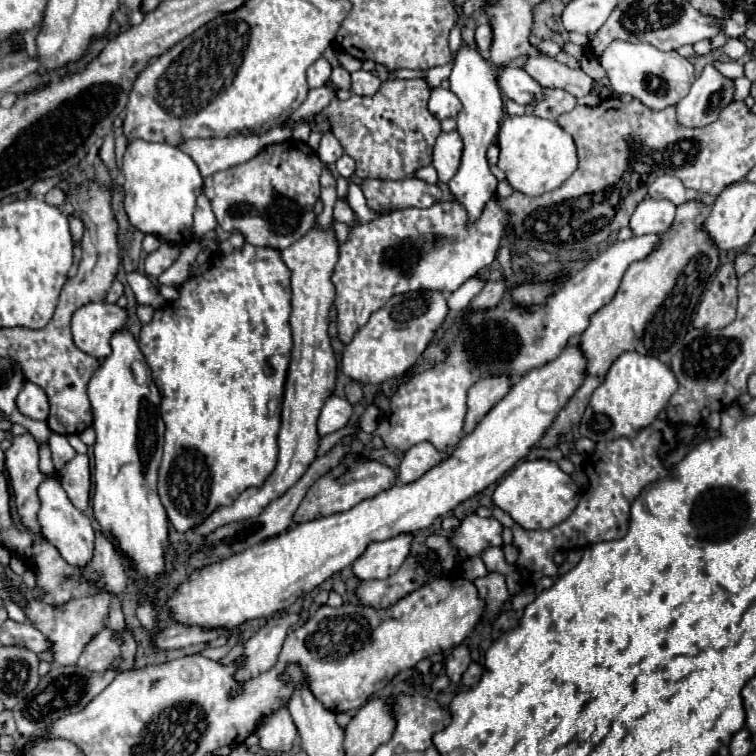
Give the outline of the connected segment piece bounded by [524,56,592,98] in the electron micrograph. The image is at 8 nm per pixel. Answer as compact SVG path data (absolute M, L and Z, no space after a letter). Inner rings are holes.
M550 56L528 58L524 70L544 88L562 88L568 94L582 98L592 90L592 78L582 70L572 70Z

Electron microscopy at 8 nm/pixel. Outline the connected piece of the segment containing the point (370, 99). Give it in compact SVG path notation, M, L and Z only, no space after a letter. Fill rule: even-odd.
M412 78L412 80L386 80L378 88L374 96L350 96L348 100L338 100L332 98L332 102L316 116L316 122L330 122L332 134L340 140L344 146L344 154L352 156L356 160L356 176L358 178L412 178L412 174L428 166L432 162L432 150L434 142L438 138L440 130L440 120L434 118L426 104L428 104L430 88L424 78Z

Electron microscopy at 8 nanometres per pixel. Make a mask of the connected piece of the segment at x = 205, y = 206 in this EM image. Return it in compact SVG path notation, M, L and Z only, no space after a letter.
M202 194L202 196L198 196L196 212L194 212L194 226L192 226L194 238L202 238L204 234L208 234L214 228L216 228L216 218L210 208L210 200L206 200L206 196Z

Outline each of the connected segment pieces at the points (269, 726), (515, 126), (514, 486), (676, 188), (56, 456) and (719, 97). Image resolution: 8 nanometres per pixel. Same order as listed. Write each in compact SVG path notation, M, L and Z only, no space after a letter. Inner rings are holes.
M286 706L278 708L258 730L258 742L264 750L290 750L296 738L296 726Z
M534 114L508 116L502 120L498 130L500 160L498 166L504 170L510 186L522 194L538 196L558 188L578 166L576 144L556 122L538 118Z
M524 460L514 466L498 484L494 504L508 512L522 528L552 528L566 520L576 508L580 490L554 460Z
M662 174L656 178L656 182L648 188L648 194L652 198L666 198L670 202L674 202L676 206L686 202L686 188L684 184L670 174Z
M52 434L50 440L50 450L52 450L52 460L54 460L54 466L56 470L60 470L68 460L72 460L76 456L76 450L68 444L68 438L64 434Z
M706 64L702 74L690 86L688 96L684 96L676 106L678 122L688 128L702 128L706 124L712 124L732 100L734 100L734 82L730 78L726 78L724 74L720 74L712 64Z

